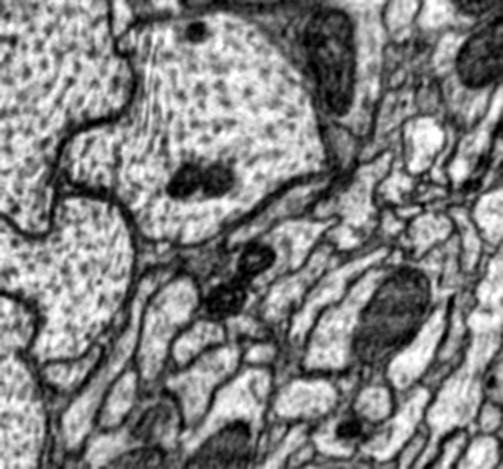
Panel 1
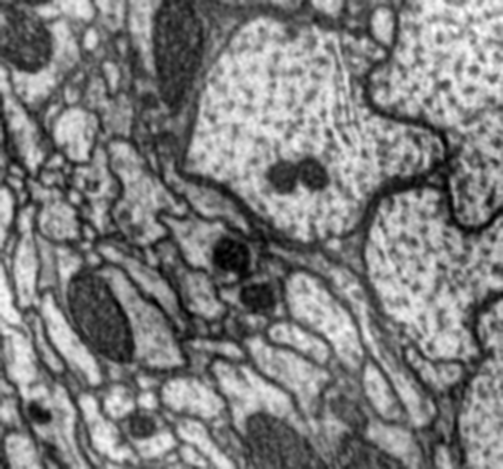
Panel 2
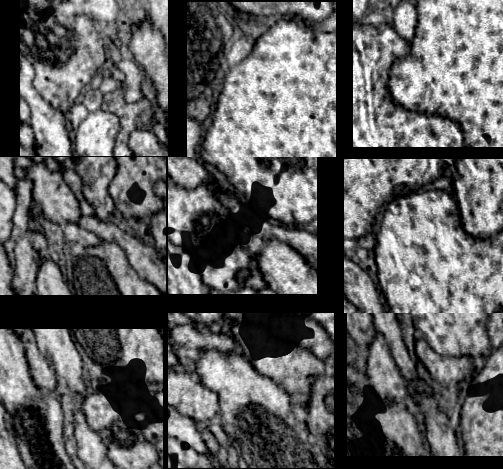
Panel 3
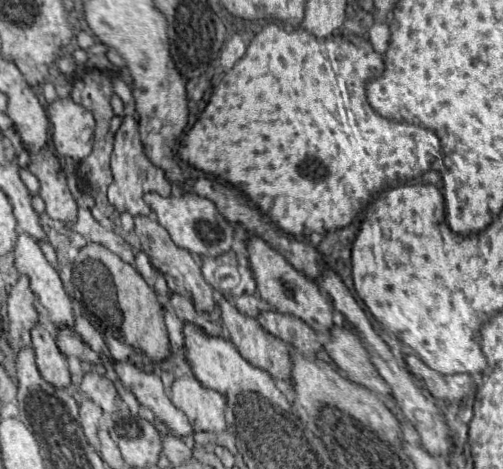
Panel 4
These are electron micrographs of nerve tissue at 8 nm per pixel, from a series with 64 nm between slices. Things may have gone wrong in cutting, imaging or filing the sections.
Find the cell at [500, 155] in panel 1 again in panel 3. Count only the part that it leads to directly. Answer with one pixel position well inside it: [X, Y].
[26, 135]

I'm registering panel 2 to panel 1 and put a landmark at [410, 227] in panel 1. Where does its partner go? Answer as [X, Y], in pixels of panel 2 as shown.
[82, 225]

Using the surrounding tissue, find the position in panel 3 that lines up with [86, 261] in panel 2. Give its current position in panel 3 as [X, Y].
[88, 244]

